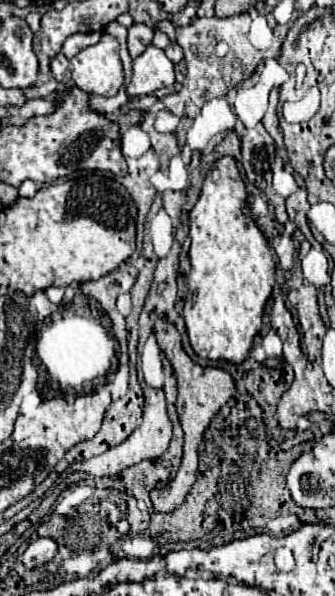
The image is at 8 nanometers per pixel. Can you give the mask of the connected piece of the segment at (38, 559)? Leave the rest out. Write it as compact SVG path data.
M38 538L30 542L26 552L20 556L20 560L24 562L26 568L36 568L50 562L56 552L58 552L58 544L52 538Z

